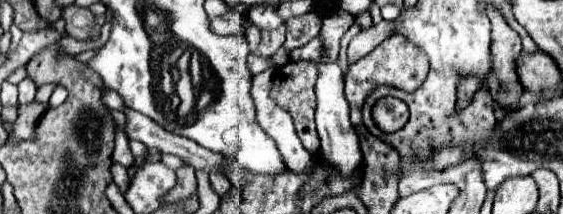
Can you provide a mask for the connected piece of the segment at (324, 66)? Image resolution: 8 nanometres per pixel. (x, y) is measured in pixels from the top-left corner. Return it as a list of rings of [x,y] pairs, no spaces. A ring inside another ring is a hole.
[[[315,36],[301,48],[295,48],[291,52],[291,60],[307,60],[317,66],[317,82],[315,82],[315,96],[317,96],[317,110],[315,110],[315,124],[317,124],[317,134],[321,140],[321,150],[323,156],[329,160],[329,164],[337,166],[341,172],[353,172],[359,162],[363,160],[361,148],[359,148],[359,136],[355,128],[349,122],[349,104],[343,96],[343,72],[337,66],[337,62],[329,60],[323,48],[323,38]]]

